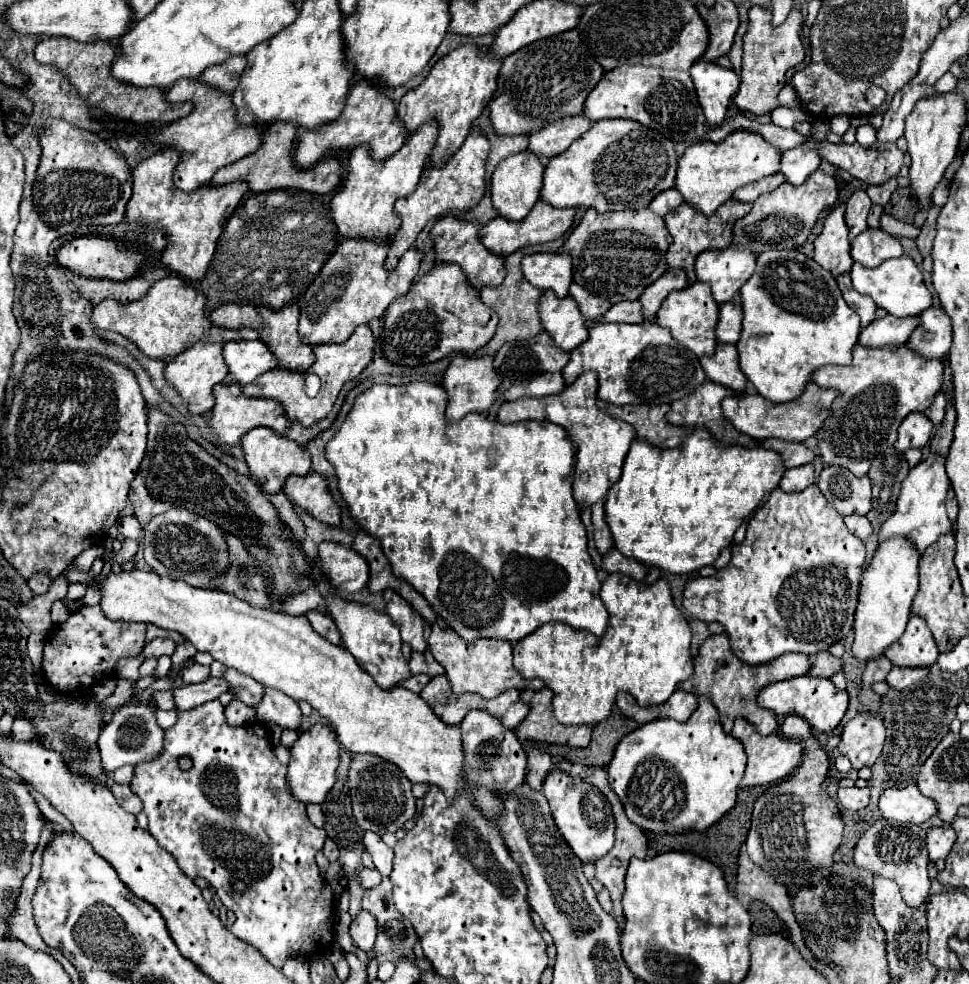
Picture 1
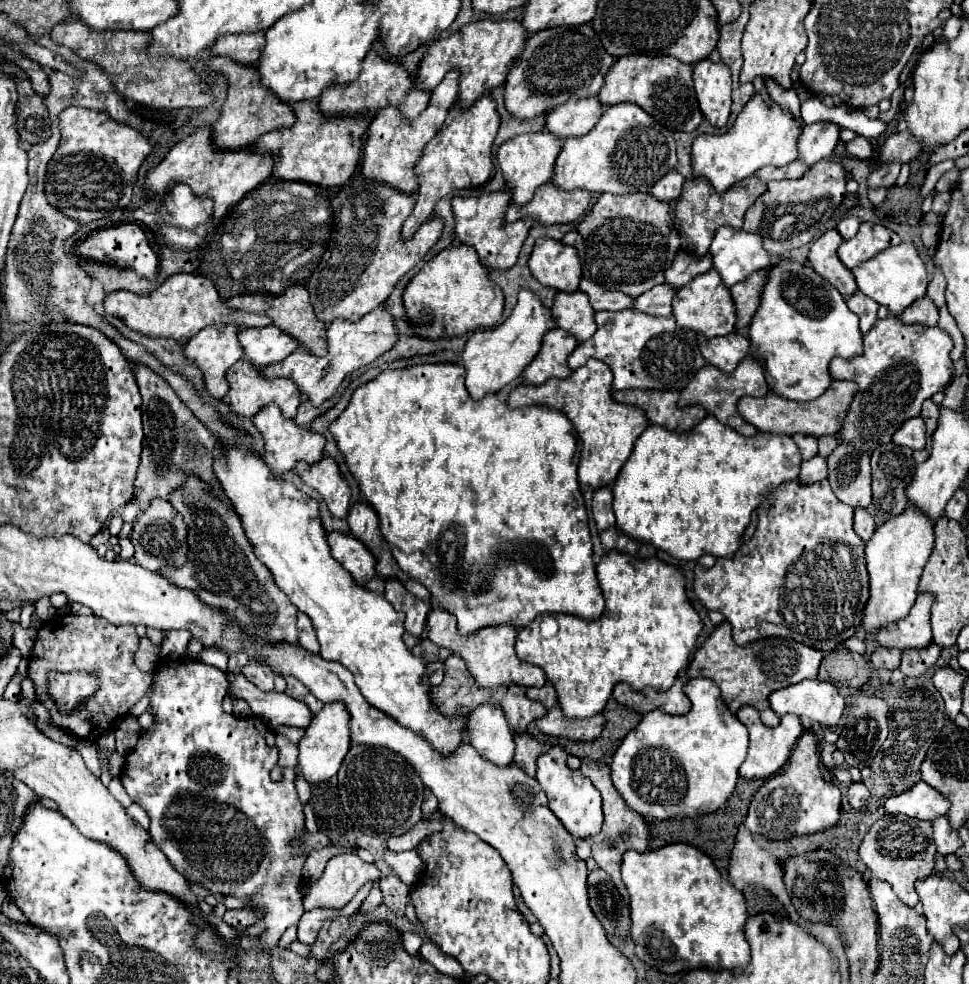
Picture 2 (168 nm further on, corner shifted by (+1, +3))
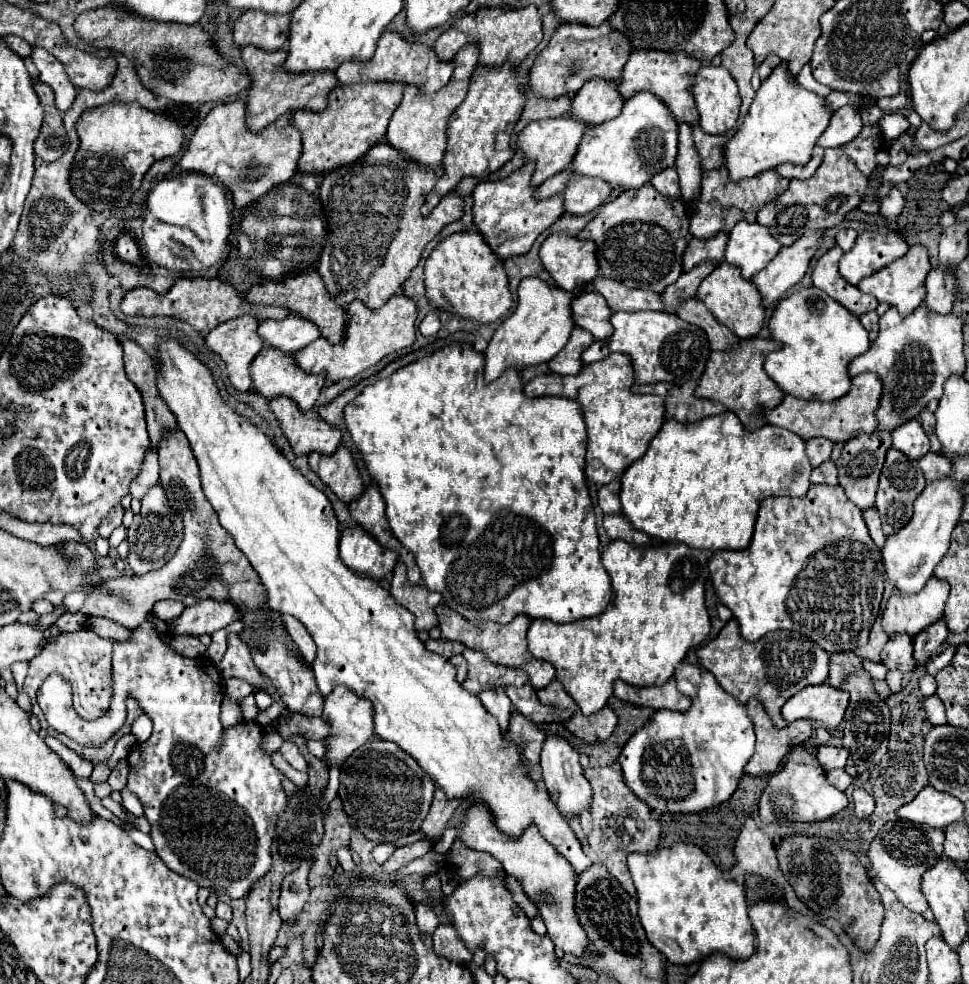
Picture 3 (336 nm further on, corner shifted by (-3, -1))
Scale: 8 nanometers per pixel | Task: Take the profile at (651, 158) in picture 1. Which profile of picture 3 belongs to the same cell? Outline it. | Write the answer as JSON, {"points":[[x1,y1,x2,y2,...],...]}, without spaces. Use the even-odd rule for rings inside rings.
{"points":[[638,92,624,102,622,114,598,126,590,126,578,146,572,168,582,176,594,176,622,188,640,188,656,172,674,166,678,152,678,124,670,108,650,92]]}

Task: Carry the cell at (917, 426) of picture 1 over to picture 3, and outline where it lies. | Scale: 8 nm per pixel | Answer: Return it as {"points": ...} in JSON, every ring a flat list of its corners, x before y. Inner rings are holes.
{"points":[[908,420,908,424,898,426,892,432,892,438,894,438,894,448,898,448,900,452,904,452,914,460,922,458,930,450,930,440,922,430,920,420]]}

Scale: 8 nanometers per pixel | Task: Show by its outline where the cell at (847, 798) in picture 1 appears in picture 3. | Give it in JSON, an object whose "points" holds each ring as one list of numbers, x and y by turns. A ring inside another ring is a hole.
{"points":[[856,788,852,794,852,800,854,800,854,816,856,818,868,818,874,812,874,798,866,790]]}

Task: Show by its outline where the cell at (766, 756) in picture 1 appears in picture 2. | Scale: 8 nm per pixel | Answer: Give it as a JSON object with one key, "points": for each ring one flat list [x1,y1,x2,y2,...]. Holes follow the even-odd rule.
{"points":[[742,706,736,716,750,732,750,748,748,748,748,756,746,756,744,764,740,766,740,776,746,778,746,780,754,780,754,778,768,780,770,776,774,776,786,764,786,760,792,754,792,746,802,736,804,728,800,724,800,718,794,716,794,714,786,714,786,716,782,716,782,720,780,720,780,724,776,728,766,728,760,722,760,714,758,714,758,710,754,706]]}

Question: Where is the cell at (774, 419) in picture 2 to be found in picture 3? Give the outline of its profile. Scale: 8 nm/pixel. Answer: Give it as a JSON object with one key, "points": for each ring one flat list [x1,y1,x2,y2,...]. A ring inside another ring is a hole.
{"points":[[864,372,862,376,852,378,852,388,846,396,834,402,820,400,802,400,796,396,784,396,782,404,774,408,774,412,766,412,766,422,786,428,800,436,802,440,810,440,816,436,828,438,832,442,848,442,858,434,872,434,878,426,876,410,882,396,882,380,874,372]]}

